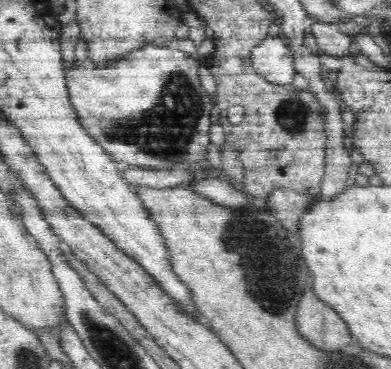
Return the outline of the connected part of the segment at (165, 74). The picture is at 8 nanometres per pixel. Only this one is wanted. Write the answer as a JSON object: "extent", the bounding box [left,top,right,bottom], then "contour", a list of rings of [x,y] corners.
{"extent":[65,43,213,170],"contour":[[[152,43],[144,44],[136,49],[131,49],[128,54],[124,54],[121,58],[108,62],[108,66],[96,66],[94,70],[80,70],[80,66],[76,66],[76,70],[68,70],[65,78],[68,78],[66,87],[68,87],[68,96],[72,101],[72,107],[76,110],[77,120],[84,120],[80,124],[86,128],[86,131],[93,136],[96,141],[116,162],[126,162],[129,166],[147,166],[148,168],[163,168],[164,170],[172,170],[176,164],[187,164],[189,170],[207,170],[210,167],[208,159],[208,144],[210,144],[210,126],[212,126],[210,117],[213,103],[211,96],[206,92],[204,87],[200,85],[200,74],[198,73],[198,63],[196,59],[190,57],[186,51],[179,51],[175,46],[158,46]]]}

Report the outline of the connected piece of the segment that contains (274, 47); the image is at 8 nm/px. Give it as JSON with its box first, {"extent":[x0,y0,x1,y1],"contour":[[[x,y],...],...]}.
{"extent":[251,36,297,84],"contour":[[[282,36],[266,37],[251,50],[254,70],[275,84],[292,84],[297,70],[290,47]]]}

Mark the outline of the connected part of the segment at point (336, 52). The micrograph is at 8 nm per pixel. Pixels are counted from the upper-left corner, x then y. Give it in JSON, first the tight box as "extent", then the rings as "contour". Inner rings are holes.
{"extent":[310,21,355,56],"contour":[[[314,21],[310,32],[315,36],[320,52],[328,56],[348,56],[355,52],[354,37],[340,32],[334,23]]]}

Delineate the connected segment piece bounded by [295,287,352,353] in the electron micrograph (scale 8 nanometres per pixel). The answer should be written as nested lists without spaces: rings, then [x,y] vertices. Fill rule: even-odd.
[[[308,288],[296,311],[298,333],[312,346],[326,353],[352,344],[352,336],[343,319]]]

